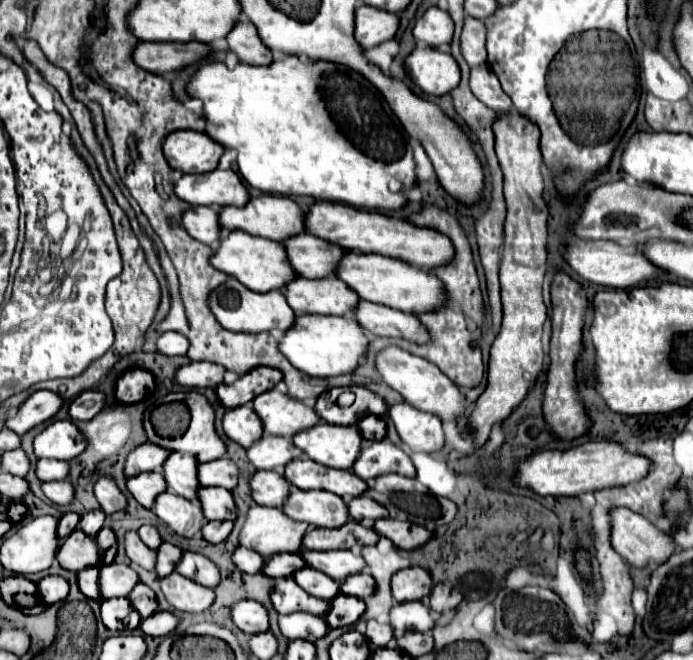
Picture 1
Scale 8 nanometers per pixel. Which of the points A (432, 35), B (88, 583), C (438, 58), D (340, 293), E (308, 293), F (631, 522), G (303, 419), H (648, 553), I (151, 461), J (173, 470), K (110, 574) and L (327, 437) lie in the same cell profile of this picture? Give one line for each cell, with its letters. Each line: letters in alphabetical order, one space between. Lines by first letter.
A
B
C
D E
F H
G
I
J
K
L

